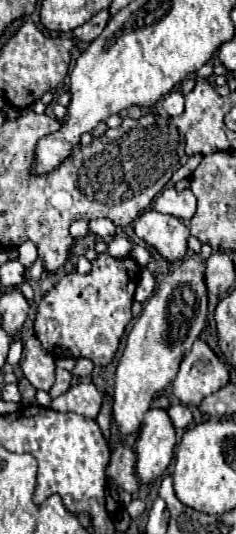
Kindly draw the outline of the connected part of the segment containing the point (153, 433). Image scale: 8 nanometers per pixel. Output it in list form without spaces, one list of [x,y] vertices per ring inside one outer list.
[[[150,409],[136,441],[136,473],[142,483],[160,477],[172,461],[176,431],[166,409]]]

